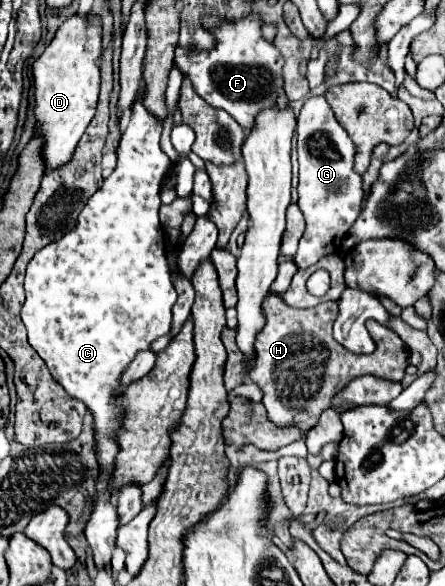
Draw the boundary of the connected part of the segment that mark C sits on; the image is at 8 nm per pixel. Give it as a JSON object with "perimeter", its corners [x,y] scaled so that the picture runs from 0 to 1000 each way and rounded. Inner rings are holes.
{"perimeter":[[[308,169],[294,189],[294,206],[263,251],[267,275],[258,292],[196,343],[187,363],[178,367],[173,387],[119,418],[97,422],[61,452],[56,469],[61,510],[47,527],[47,544],[65,572],[65,589],[97,609],[119,647],[137,654],[160,677],[173,677],[196,691],[196,698],[209,705],[213,732],[222,735],[218,783],[227,794],[231,821],[222,824],[213,872],[191,899],[191,916],[200,923],[218,971],[236,971],[249,961],[263,916],[263,841],[249,838],[245,824],[263,776],[263,753],[254,749],[254,742],[276,722],[276,695],[272,677],[254,677],[254,667],[267,660],[267,643],[276,630],[303,613],[303,606],[317,596],[335,596],[339,582],[348,582],[353,575],[380,568],[384,527],[398,514],[398,500],[389,493],[375,456],[371,398],[357,381],[357,329],[366,305],[384,288],[380,268],[357,251],[362,224],[362,206],[321,183],[317,169]]]}

